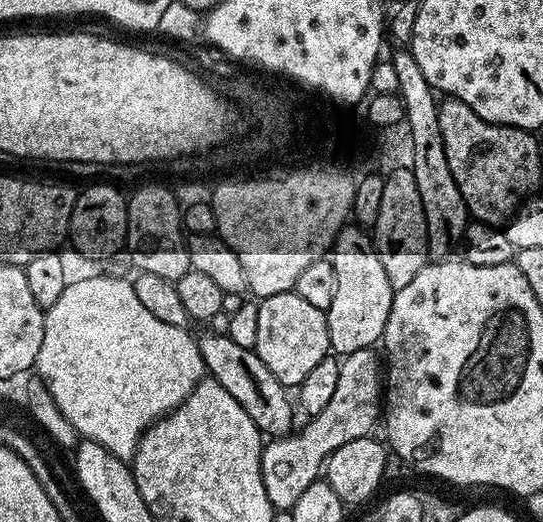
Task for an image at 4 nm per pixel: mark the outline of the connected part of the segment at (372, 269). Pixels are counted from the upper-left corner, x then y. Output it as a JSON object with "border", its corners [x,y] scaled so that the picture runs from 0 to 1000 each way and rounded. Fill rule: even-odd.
{"border":[[[661,435],[626,439],[606,485],[610,510],[621,527],[621,559],[613,563],[613,580],[606,580],[599,598],[610,669],[624,680],[681,669],[700,659],[727,571],[729,554],[716,542],[709,511],[702,511],[702,496],[685,456],[669,446],[674,444]]]}

